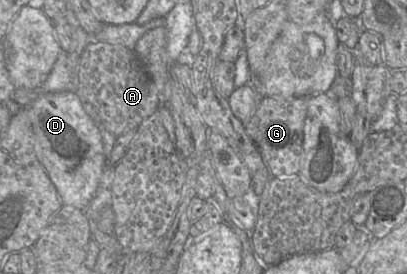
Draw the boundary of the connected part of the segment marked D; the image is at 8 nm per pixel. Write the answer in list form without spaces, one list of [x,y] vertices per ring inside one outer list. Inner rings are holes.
[[[74,90],[48,92],[26,108],[37,158],[55,186],[63,206],[85,211],[100,182],[105,153],[99,127],[88,116]]]

